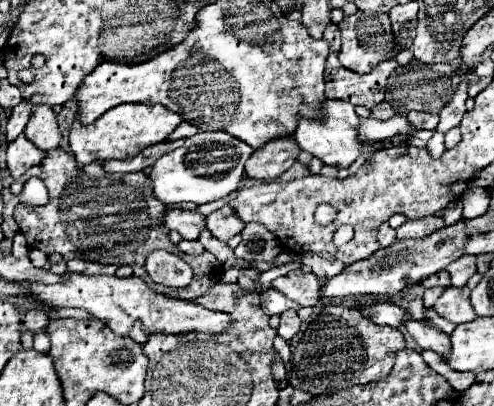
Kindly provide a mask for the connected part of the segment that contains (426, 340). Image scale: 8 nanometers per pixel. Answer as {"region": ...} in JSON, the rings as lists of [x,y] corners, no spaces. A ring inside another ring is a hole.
{"region":[[[408,318],[404,322],[404,326],[422,350],[430,348],[438,354],[448,354],[450,352],[450,336],[448,334],[432,328],[430,324],[424,324],[422,320],[414,320],[414,318]]]}

